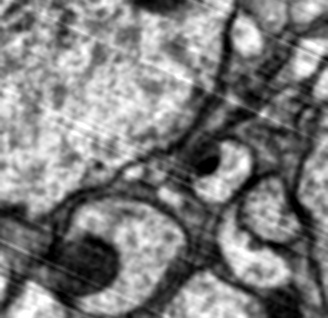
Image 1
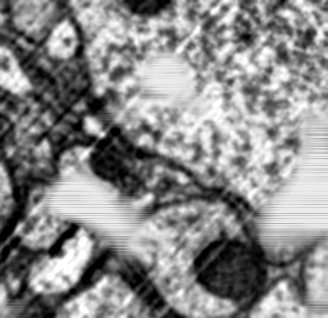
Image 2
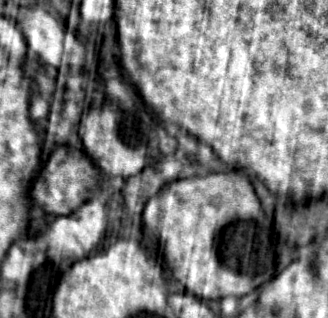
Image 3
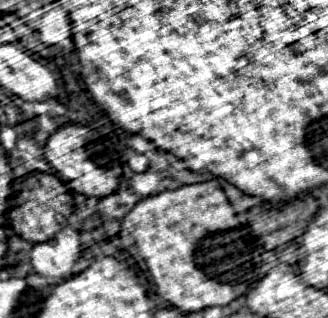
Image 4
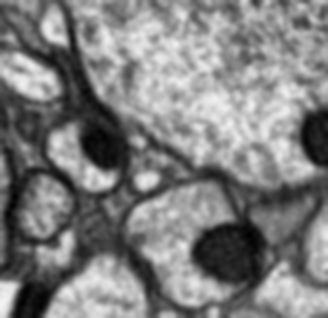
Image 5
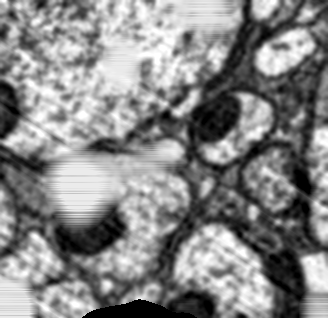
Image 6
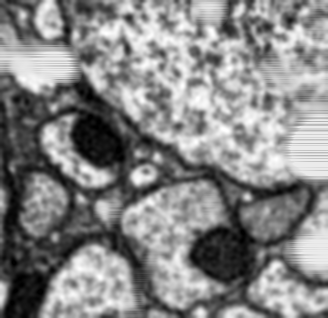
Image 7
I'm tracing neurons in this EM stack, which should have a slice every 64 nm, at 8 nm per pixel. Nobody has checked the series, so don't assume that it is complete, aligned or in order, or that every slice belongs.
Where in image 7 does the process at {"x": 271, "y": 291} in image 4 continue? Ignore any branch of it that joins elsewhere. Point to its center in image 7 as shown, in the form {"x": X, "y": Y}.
{"x": 278, "y": 290}

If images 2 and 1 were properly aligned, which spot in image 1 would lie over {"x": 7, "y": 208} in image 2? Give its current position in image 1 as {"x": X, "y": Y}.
{"x": 304, "y": 199}

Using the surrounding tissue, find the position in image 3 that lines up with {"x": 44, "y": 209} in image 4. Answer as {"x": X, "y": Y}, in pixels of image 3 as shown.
{"x": 71, "y": 182}

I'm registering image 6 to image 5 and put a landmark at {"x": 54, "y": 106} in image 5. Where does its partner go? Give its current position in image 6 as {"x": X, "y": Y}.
{"x": 264, "y": 80}

